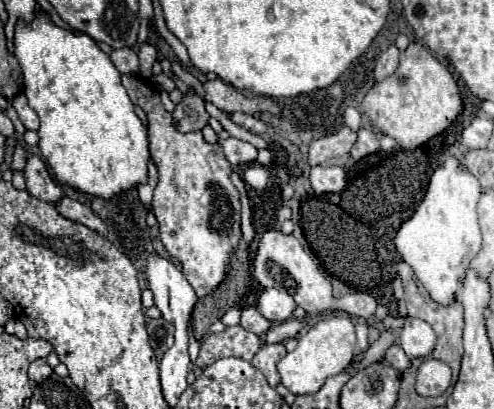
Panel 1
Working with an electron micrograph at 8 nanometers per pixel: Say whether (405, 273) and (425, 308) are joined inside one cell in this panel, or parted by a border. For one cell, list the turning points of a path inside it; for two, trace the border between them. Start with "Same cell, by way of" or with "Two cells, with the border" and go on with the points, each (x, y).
Same cell, by way of (424, 308)

